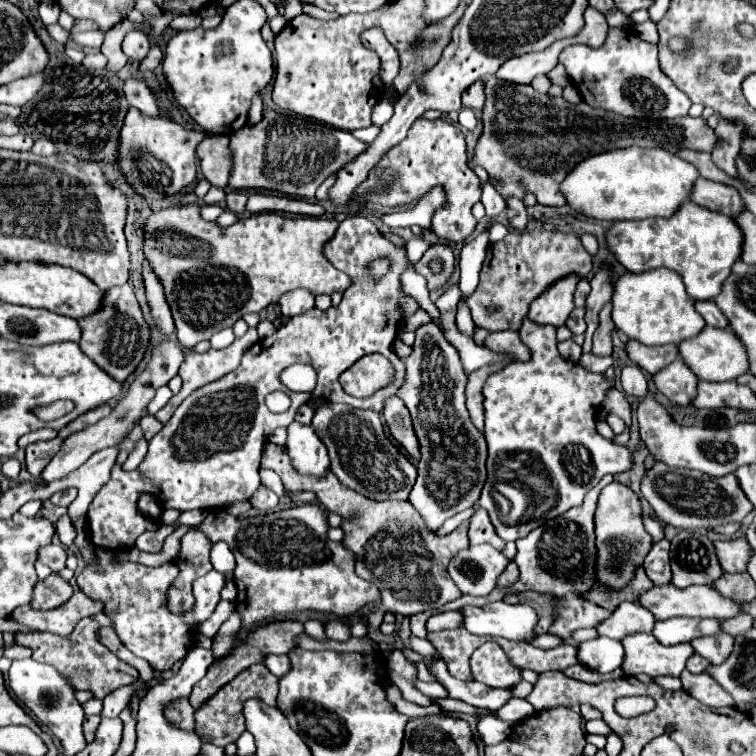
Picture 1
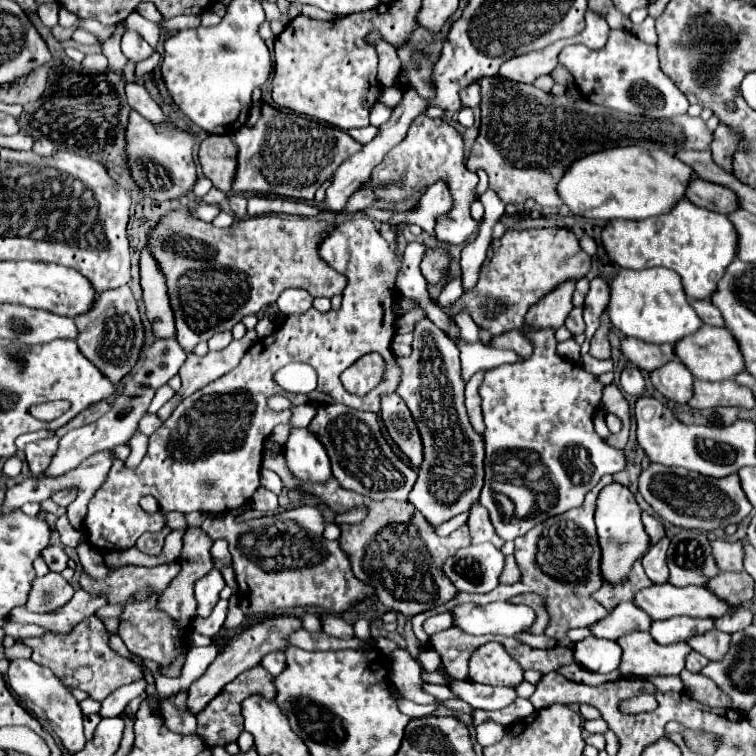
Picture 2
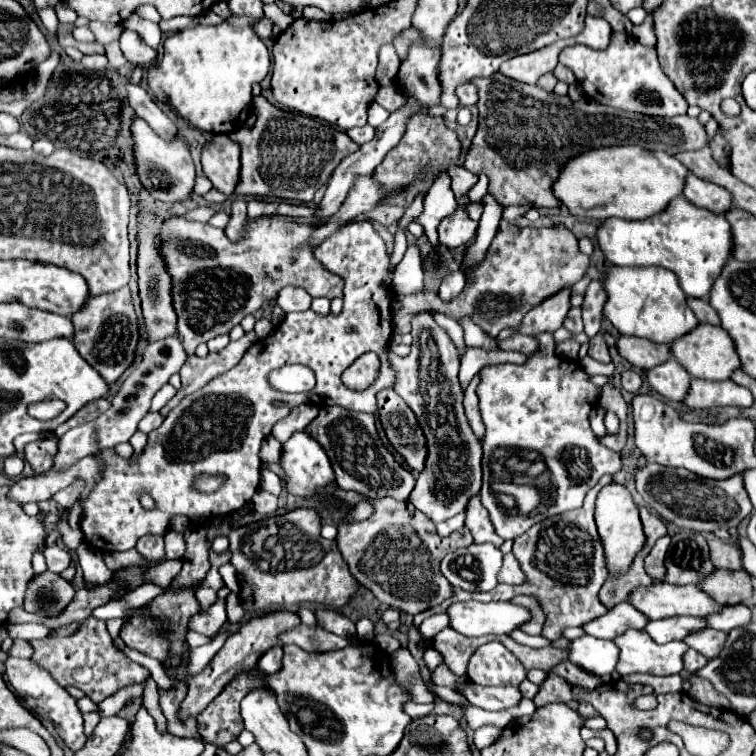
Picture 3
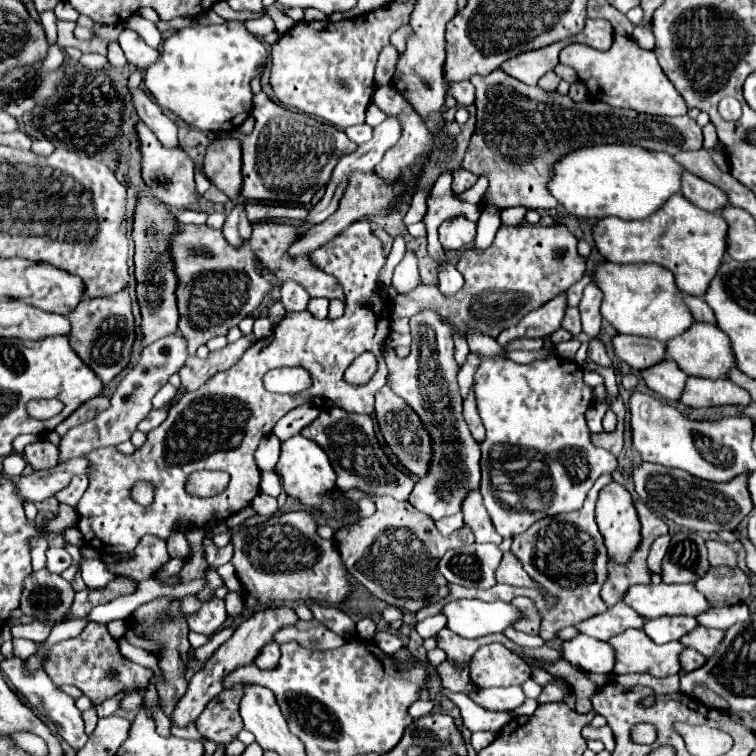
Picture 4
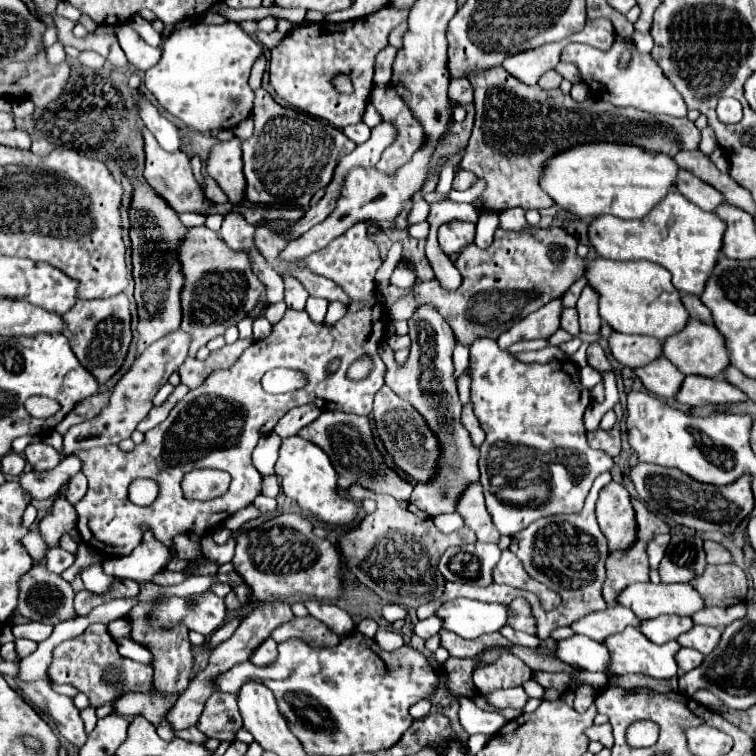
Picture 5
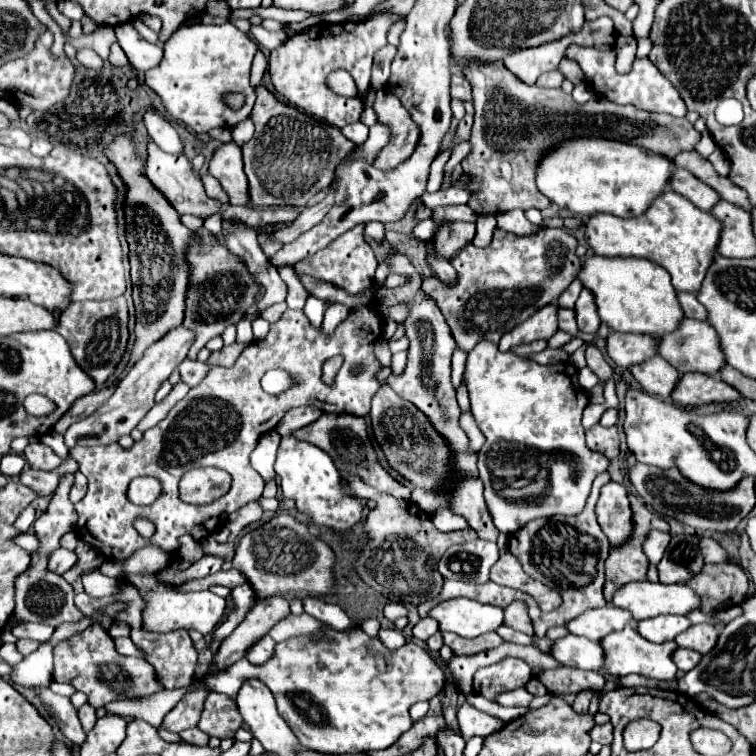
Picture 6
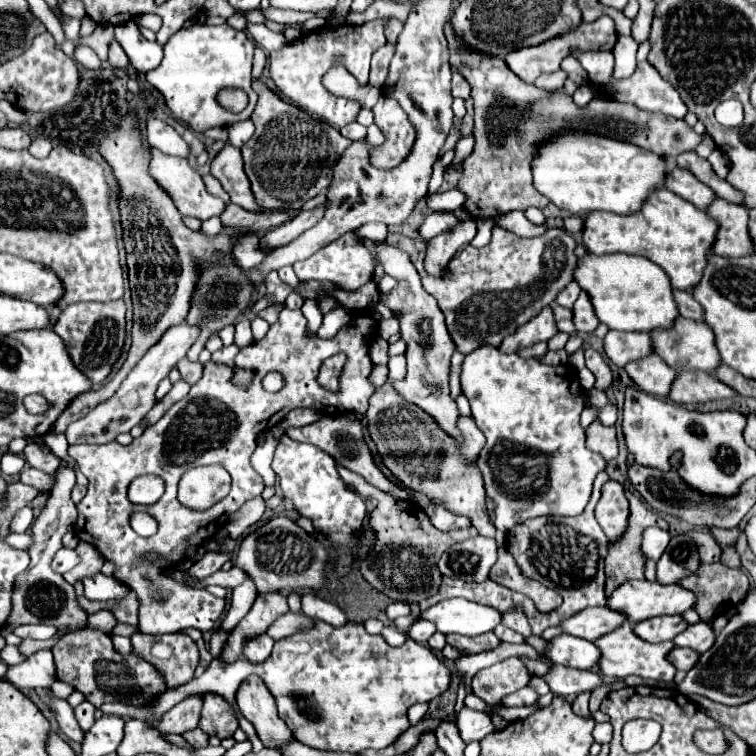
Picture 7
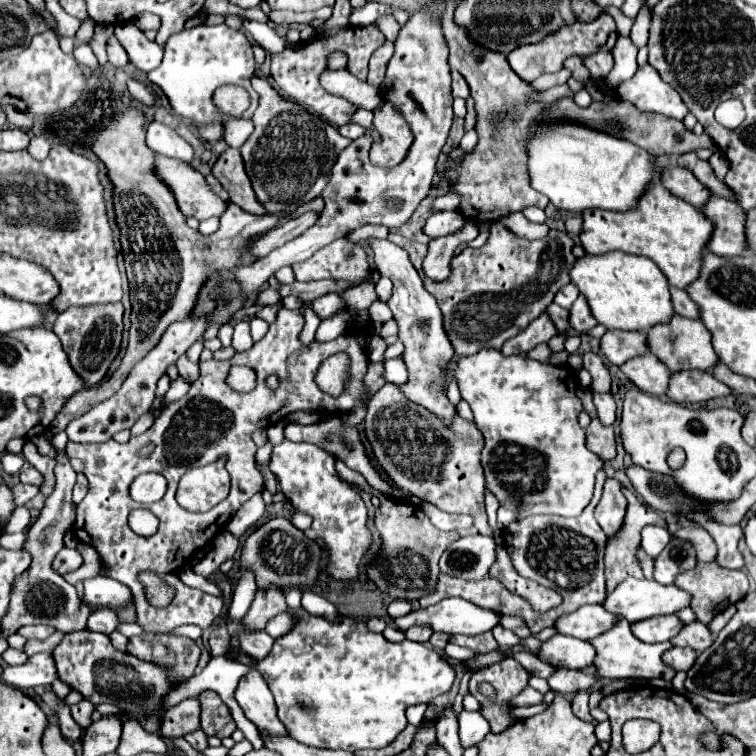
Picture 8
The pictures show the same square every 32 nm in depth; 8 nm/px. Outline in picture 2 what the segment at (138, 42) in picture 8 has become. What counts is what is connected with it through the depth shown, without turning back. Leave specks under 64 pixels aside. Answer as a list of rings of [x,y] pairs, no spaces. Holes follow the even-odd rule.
[[[128,30],[124,36],[122,36],[122,52],[128,60],[132,62],[140,62],[140,60],[146,60],[150,54],[152,54],[152,46],[138,34],[138,32],[132,32]]]

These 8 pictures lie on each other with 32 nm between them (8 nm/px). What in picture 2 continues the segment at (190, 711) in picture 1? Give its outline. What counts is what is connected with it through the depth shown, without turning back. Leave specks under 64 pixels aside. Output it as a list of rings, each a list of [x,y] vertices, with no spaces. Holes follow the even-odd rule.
[[[186,694],[174,696],[174,700],[164,700],[162,702],[162,716],[174,732],[196,732],[196,718],[192,712],[186,708]]]

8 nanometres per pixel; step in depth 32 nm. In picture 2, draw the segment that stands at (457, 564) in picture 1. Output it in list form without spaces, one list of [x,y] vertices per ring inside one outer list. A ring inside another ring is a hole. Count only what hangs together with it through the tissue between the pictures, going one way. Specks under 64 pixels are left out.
[[[470,544],[450,556],[444,564],[446,576],[460,592],[486,594],[498,586],[504,554],[492,544]]]

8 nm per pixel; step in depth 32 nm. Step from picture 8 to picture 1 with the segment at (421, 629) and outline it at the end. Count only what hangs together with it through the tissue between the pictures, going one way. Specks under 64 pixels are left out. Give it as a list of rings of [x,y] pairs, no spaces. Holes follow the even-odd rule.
[[[442,612],[442,614],[436,614],[428,620],[426,628],[428,632],[436,632],[436,630],[448,630],[448,628],[460,628],[464,622],[464,616],[462,612]]]

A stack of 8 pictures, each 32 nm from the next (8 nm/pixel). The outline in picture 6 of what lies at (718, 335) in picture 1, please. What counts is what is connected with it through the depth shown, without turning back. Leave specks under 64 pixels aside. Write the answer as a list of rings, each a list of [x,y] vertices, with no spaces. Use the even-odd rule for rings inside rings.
[[[684,320],[682,328],[678,328],[678,332],[672,332],[670,336],[664,336],[658,344],[658,354],[668,360],[670,364],[674,364],[674,368],[678,368],[678,372],[688,374],[688,372],[700,372],[700,374],[708,374],[714,376],[724,364],[724,352],[720,348],[720,338],[716,334],[716,330],[708,324],[708,322],[698,322],[698,320]]]

